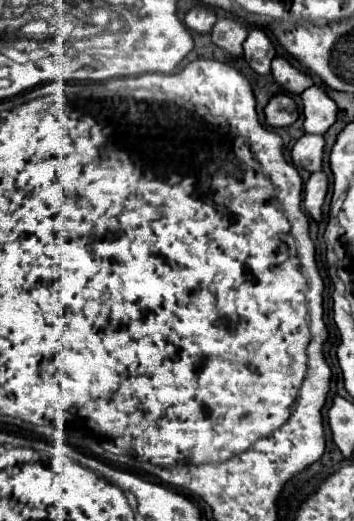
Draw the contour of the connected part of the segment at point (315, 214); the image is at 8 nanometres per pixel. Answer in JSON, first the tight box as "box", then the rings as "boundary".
{"box":[304,171,328,221],"boundary":[[[322,171],[310,175],[306,187],[304,187],[304,211],[314,221],[320,221],[322,217],[322,203],[328,193],[328,179]]]}

